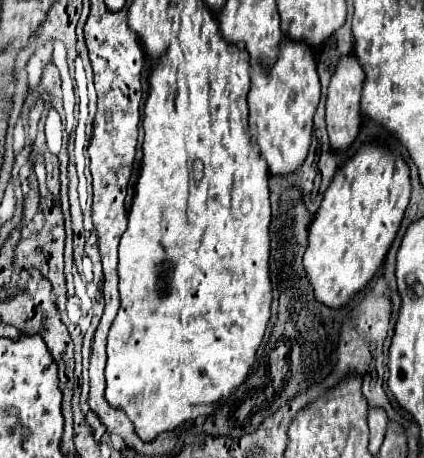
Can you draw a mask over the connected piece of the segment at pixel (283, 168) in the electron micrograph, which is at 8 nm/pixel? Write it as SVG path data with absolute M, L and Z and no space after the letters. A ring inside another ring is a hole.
M285 36L285 40L279 44L279 56L269 66L269 70L263 70L261 64L253 66L251 70L251 92L249 92L251 120L257 126L257 146L261 150L261 156L267 160L271 174L291 174L307 158L313 132L313 114L317 110L317 104L319 104L319 76L315 70L313 50L305 42L293 42L289 40L289 36Z

